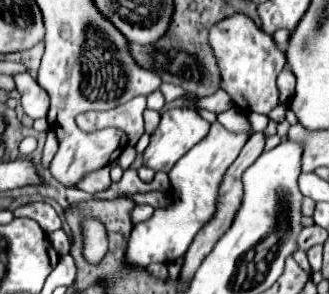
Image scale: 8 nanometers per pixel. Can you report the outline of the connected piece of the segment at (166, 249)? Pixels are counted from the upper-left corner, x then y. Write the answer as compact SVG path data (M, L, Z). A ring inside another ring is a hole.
M219 122L211 124L209 134L195 148L191 148L175 164L175 168L171 168L171 172L169 172L169 180L171 180L169 206L157 208L149 220L133 226L127 248L125 248L127 266L147 268L149 264L155 264L155 262L171 264L187 252L195 234L215 216L223 174L235 162L235 158L243 150L247 138L249 138L249 134L229 132Z

